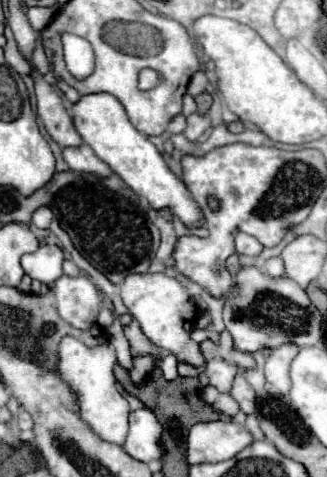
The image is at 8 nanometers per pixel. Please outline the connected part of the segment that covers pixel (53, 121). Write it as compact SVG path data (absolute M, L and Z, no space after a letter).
M40 72L34 74L34 82L36 82L36 96L38 96L38 116L46 132L60 148L80 146L82 138L80 134L76 134L72 126L72 118L64 108L62 98L54 92L54 86L48 84Z

